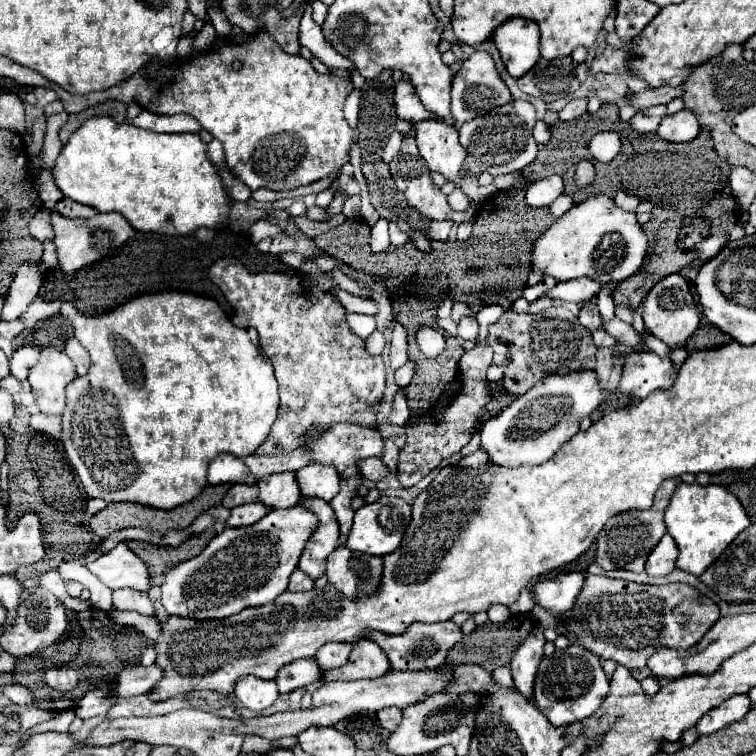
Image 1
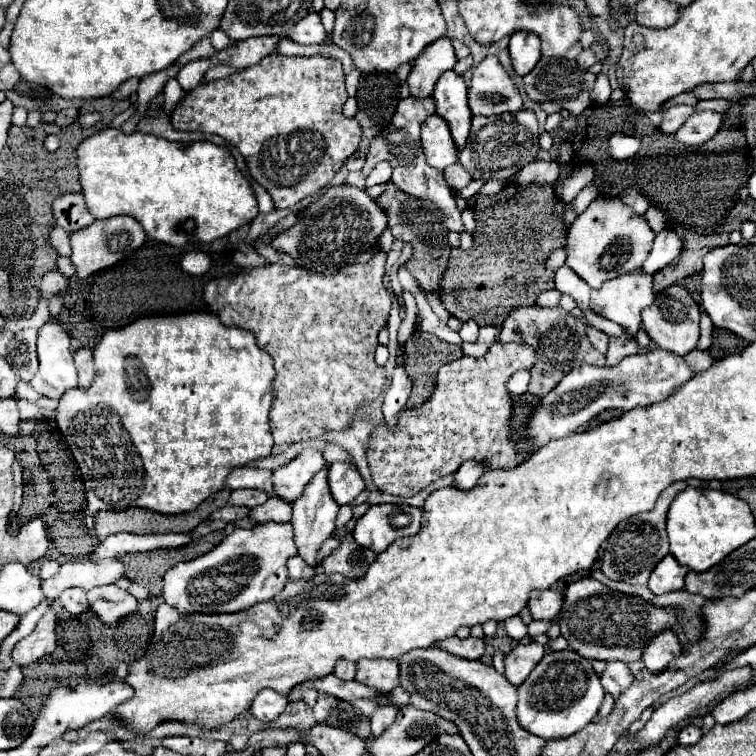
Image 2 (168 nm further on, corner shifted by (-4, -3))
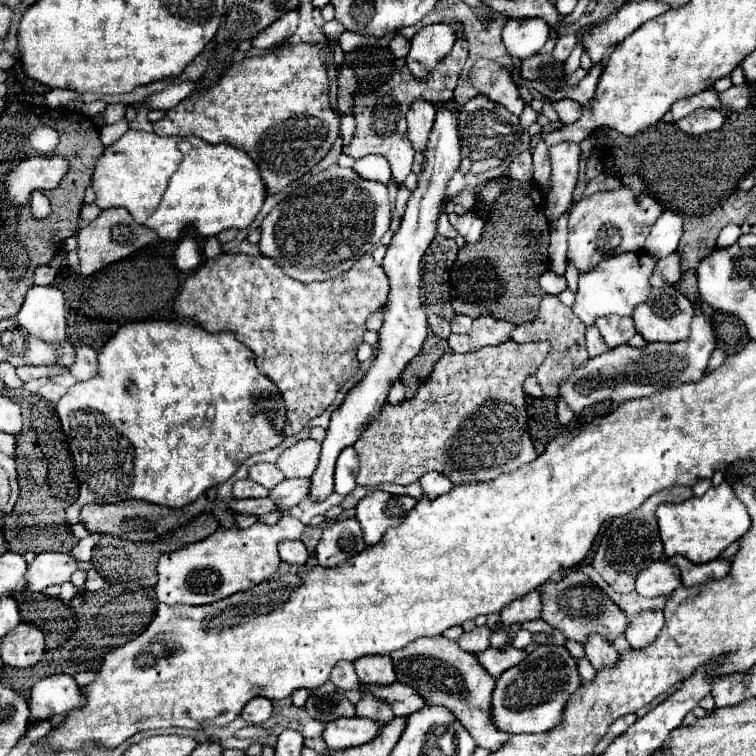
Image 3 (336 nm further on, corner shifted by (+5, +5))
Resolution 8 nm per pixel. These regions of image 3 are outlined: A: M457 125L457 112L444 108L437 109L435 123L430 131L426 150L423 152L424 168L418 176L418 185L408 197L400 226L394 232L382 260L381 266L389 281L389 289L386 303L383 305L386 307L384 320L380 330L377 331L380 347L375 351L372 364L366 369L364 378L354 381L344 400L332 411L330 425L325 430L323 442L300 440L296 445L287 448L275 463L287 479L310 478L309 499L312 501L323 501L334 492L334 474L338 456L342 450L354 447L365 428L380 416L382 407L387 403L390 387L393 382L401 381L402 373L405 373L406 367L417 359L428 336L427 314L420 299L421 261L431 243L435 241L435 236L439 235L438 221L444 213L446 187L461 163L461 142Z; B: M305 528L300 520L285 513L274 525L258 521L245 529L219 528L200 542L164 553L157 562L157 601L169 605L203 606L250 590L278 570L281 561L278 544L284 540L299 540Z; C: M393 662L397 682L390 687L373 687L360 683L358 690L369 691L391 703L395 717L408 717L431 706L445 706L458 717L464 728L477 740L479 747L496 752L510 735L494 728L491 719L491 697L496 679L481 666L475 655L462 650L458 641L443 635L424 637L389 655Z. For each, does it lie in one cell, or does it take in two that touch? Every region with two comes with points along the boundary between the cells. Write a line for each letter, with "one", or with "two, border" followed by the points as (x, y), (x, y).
A: two, border (321, 443), (317, 466), (310, 477)
B: one
C: two, border (397, 681), (411, 685), (426, 702), (427, 706)

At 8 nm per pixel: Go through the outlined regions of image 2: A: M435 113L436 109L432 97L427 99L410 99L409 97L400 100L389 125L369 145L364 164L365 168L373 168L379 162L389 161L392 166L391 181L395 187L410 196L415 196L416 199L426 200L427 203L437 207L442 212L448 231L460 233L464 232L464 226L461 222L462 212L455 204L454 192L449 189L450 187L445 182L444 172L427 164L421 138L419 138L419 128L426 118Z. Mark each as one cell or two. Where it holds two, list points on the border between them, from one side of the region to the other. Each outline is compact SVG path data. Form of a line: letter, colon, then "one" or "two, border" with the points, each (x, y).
A: one

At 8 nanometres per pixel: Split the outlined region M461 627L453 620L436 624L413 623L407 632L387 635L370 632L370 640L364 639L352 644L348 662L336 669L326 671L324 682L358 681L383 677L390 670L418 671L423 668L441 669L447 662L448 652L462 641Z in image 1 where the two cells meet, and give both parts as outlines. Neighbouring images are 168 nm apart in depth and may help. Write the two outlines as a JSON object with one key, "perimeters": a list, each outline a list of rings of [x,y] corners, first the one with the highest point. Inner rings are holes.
{"perimeters":[[[[453,620],[436,624],[413,623],[407,632],[400,635],[387,635],[380,632],[370,632],[373,640],[389,659],[392,670],[418,671],[423,668],[441,669],[447,662],[448,652],[462,641],[464,634],[461,627]]],[[[361,640],[352,644],[348,662],[326,671],[324,682],[358,681],[383,677],[392,670],[386,653],[373,640]]]]}

